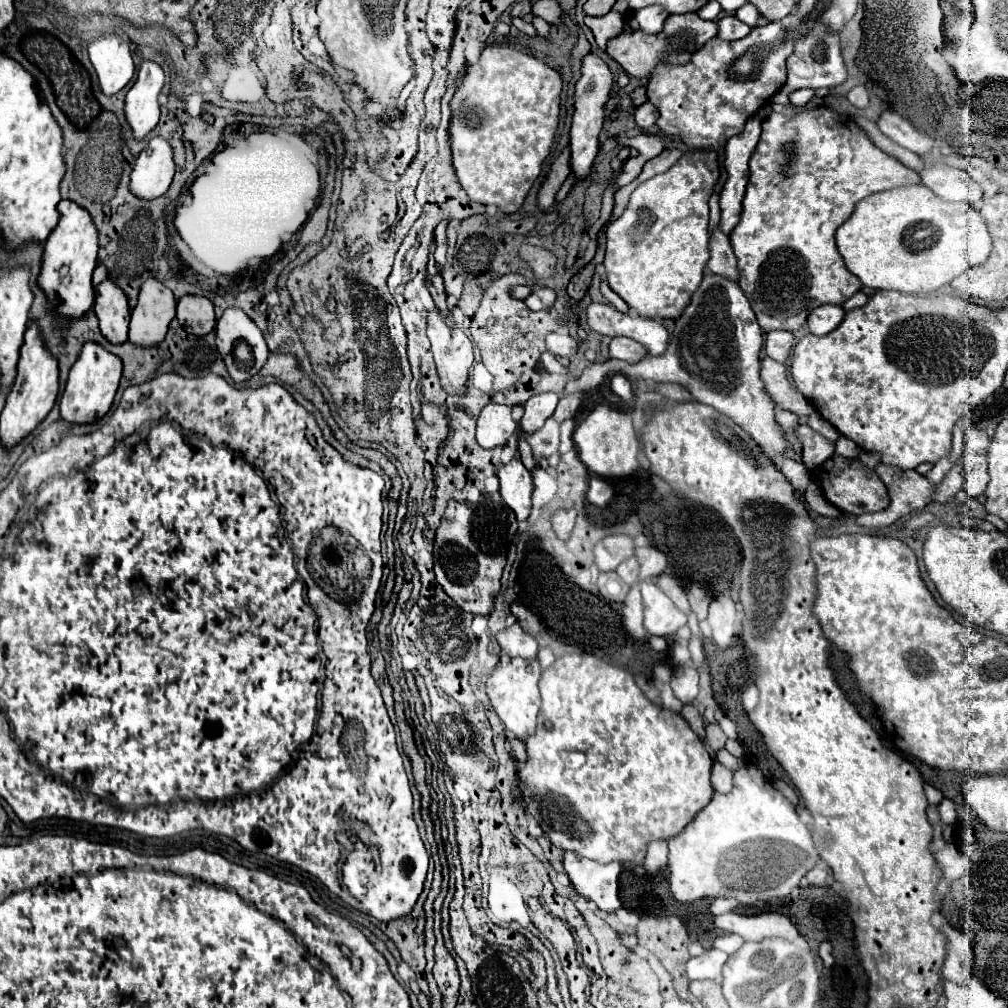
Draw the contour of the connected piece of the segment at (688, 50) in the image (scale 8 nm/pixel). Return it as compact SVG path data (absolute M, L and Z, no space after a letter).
M671 14L663 30L659 34L645 34L643 30L621 32L619 36L607 42L607 54L623 66L623 70L635 78L649 78L657 66L657 62L683 66L683 60L689 60L693 52L697 52L709 38L717 36L717 24L709 20L701 20L697 14Z

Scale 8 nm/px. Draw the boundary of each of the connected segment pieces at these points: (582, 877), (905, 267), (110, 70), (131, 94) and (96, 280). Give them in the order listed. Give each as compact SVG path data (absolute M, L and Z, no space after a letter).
M565 852L563 870L567 872L575 890L583 898L595 902L599 910L615 912L621 908L619 884L617 884L621 872L619 862L599 864L589 858L581 858L575 852Z
M923 184L883 190L863 198L849 220L835 232L837 250L847 270L855 274L871 290L895 290L903 294L929 294L949 284L961 272L985 262L991 252L991 238L981 214L967 202L945 202Z
M107 34L91 42L89 60L97 72L99 88L105 96L117 94L133 78L131 50L115 34Z
M145 60L137 72L135 84L125 96L125 118L131 126L133 138L145 138L159 122L159 92L165 74L159 64Z
M97 266L93 272L93 288L95 288L93 310L99 320L101 334L111 344L127 342L127 326L129 326L127 296L107 278L107 270L103 266Z

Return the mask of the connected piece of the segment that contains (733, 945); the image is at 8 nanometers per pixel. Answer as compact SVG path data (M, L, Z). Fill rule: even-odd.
M723 934L723 936L719 936L717 940L715 940L715 948L719 948L719 950L723 950L723 952L727 952L727 954L733 954L739 946L743 944L743 938L741 936L735 936L735 934Z

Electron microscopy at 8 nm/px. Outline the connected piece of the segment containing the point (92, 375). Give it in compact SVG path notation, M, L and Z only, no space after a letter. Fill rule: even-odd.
M87 342L79 354L79 360L73 364L69 372L69 380L59 404L61 418L67 420L69 424L93 424L101 420L113 404L119 378L121 378L121 360L109 354L103 346L95 342Z

